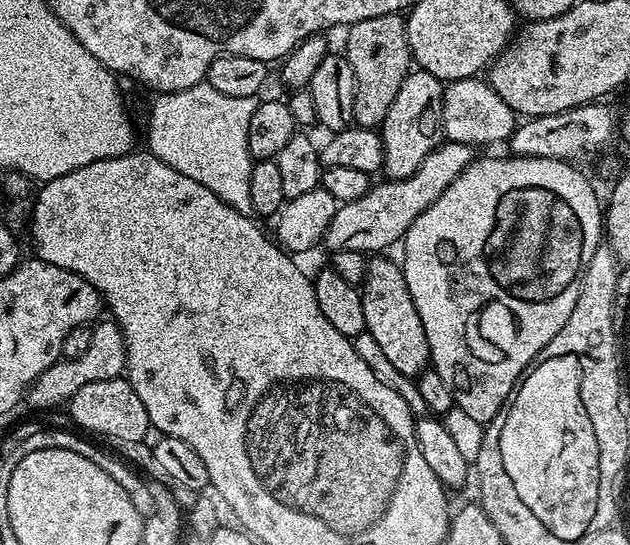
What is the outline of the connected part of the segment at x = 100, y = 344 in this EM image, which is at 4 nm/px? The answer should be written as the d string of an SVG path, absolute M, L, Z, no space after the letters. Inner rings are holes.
M103 319L94 326L92 342L85 352L71 360L60 359L49 367L35 380L34 385L27 391L26 404L31 404L35 409L51 409L54 405L70 402L73 394L81 391L85 383L97 383L101 379L113 379L124 376L127 368L127 348L123 332L114 320Z

